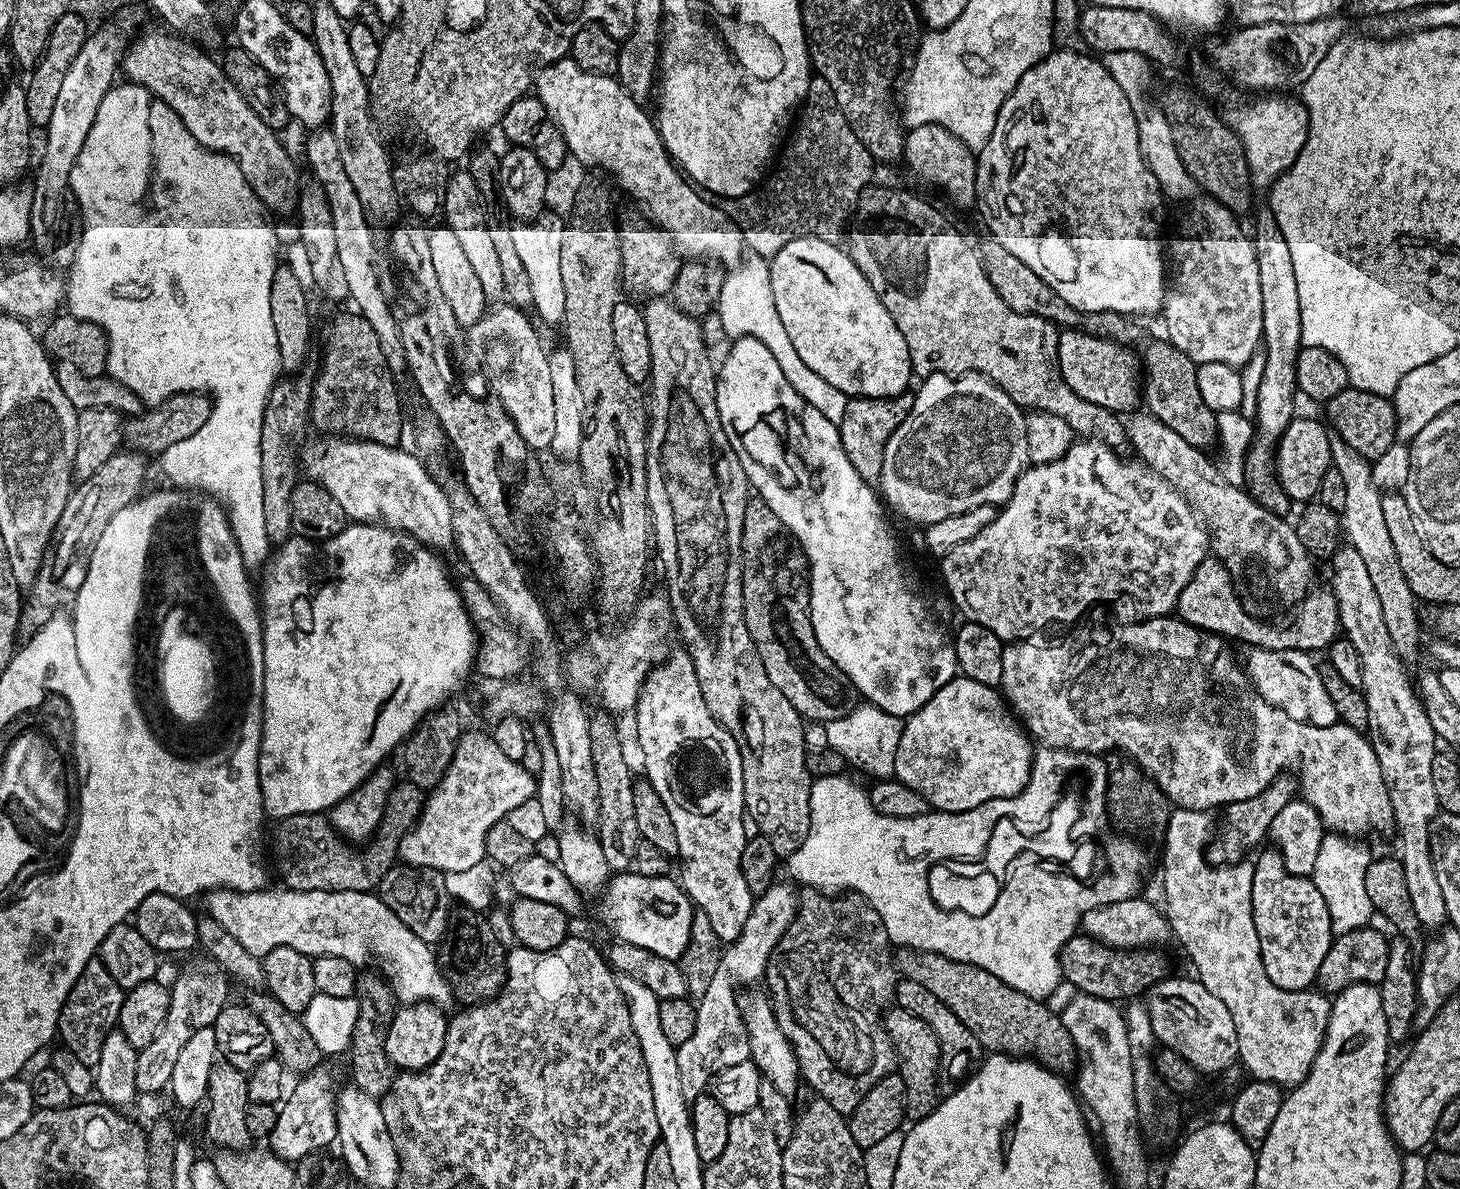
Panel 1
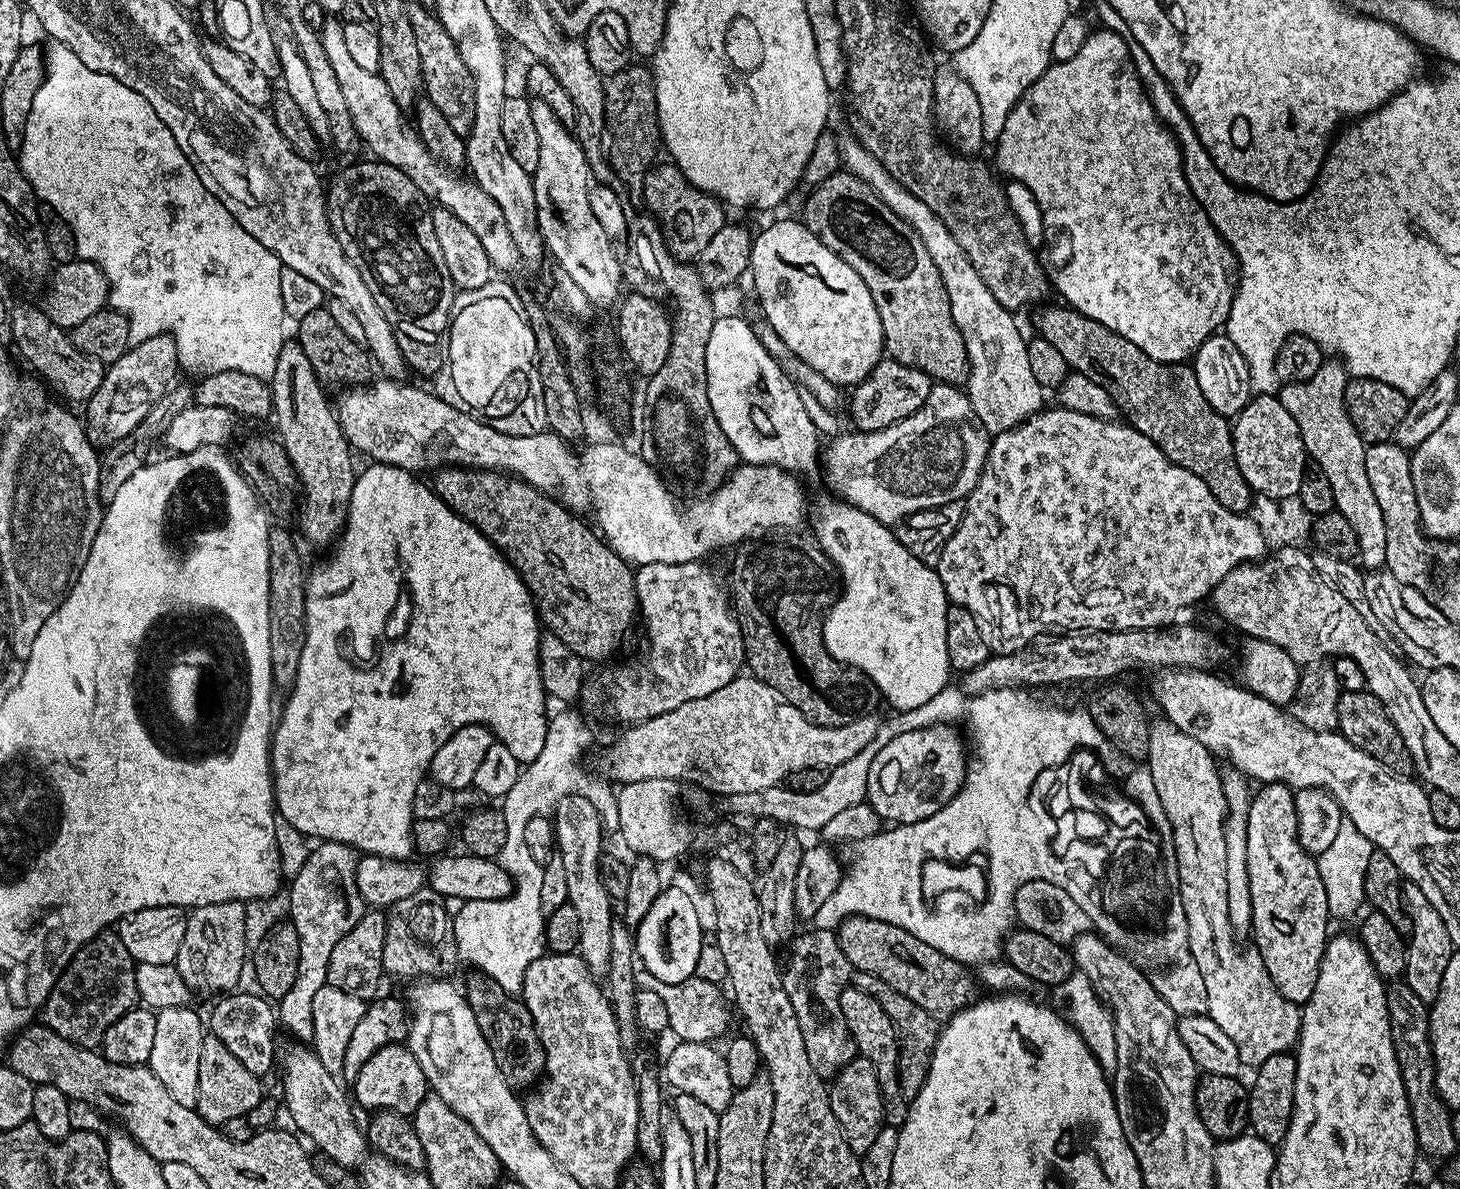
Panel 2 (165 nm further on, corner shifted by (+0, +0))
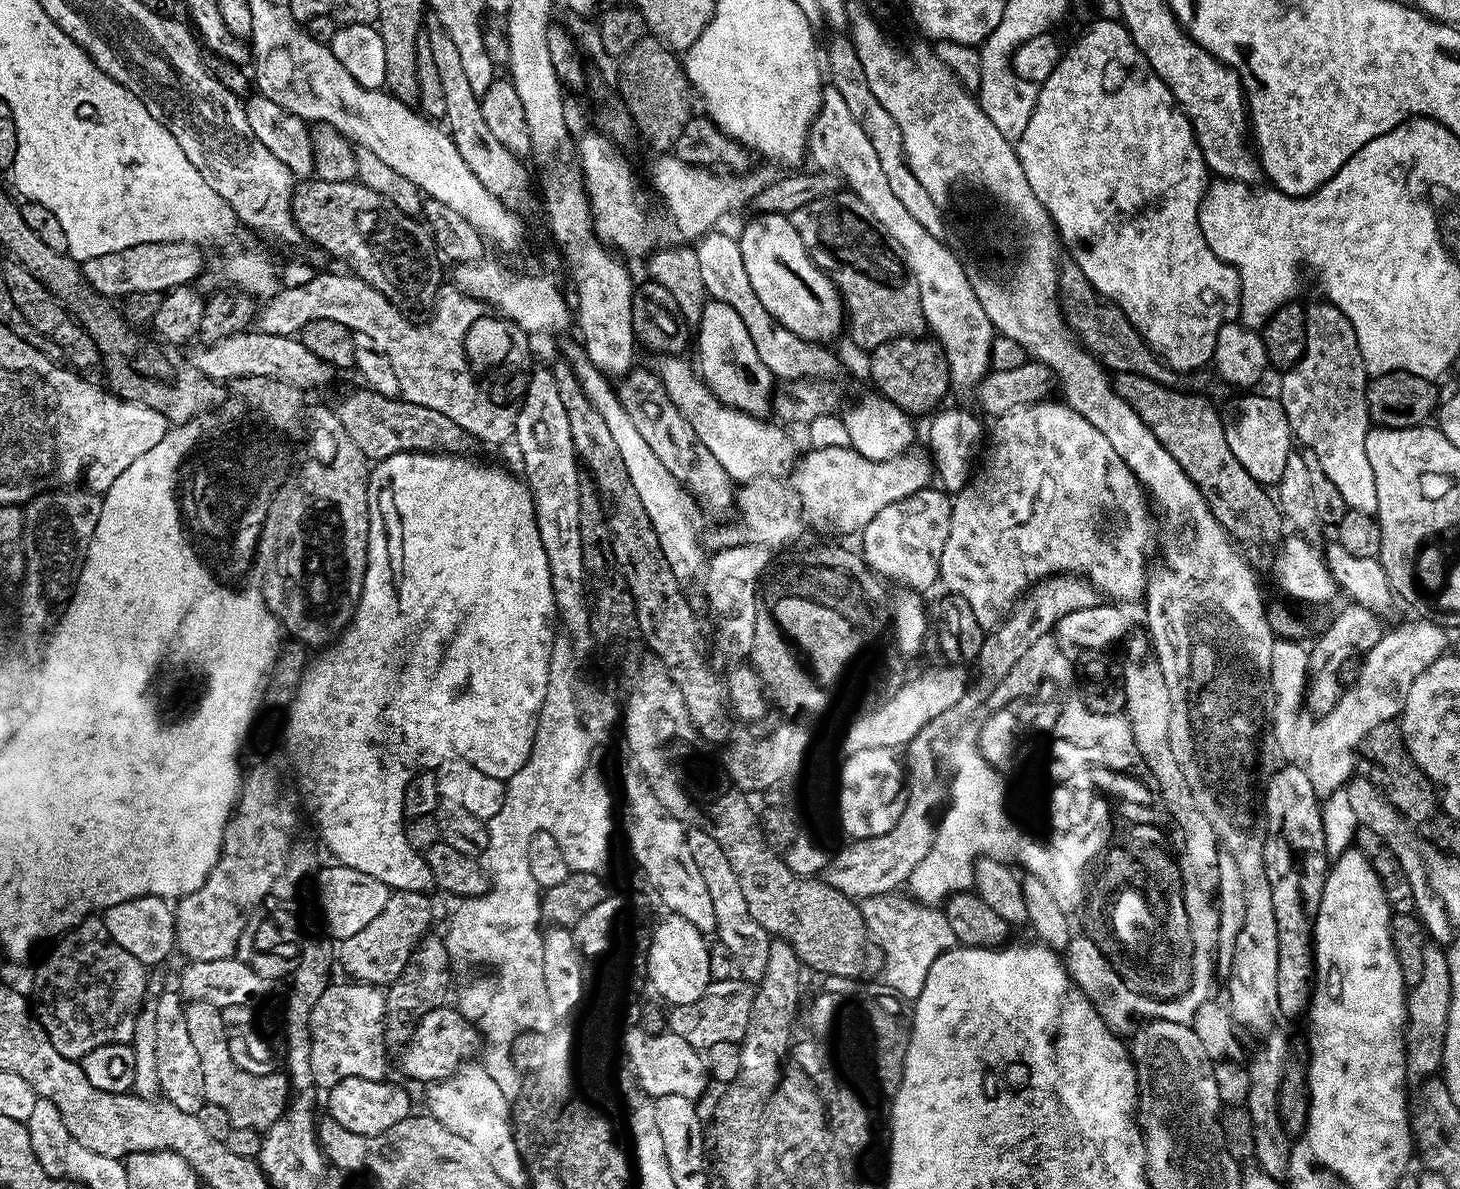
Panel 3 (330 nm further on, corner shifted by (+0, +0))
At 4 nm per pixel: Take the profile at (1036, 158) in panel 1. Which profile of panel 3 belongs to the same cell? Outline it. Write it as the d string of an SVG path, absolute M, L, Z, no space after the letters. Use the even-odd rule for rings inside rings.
M1096 18L1096 21L1081 34L1072 49L1065 51L1056 64L1056 68L1039 85L1036 93L1034 114L1022 130L1022 138L1015 141L1015 149L1021 160L1022 170L1030 187L1042 206L1046 208L1056 224L1059 239L1068 250L1067 255L1086 274L1086 278L1095 286L1101 297L1117 304L1124 311L1126 318L1137 328L1142 338L1166 365L1181 374L1195 373L1198 368L1211 361L1218 330L1222 325L1237 319L1240 310L1240 275L1230 265L1217 258L1214 250L1206 242L1200 229L1200 203L1204 201L1204 189L1210 180L1207 164L1202 158L1196 136L1192 133L1190 122L1184 111L1178 107L1170 94L1166 82L1154 74L1150 62L1138 50L1123 23L1116 18Z

